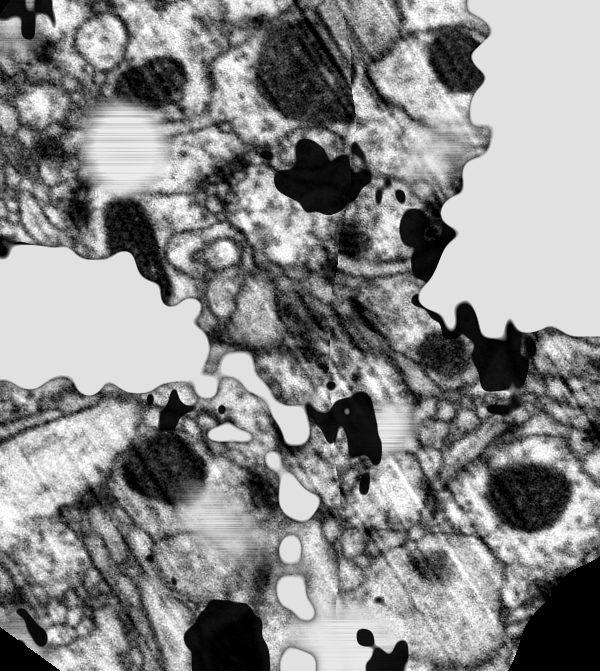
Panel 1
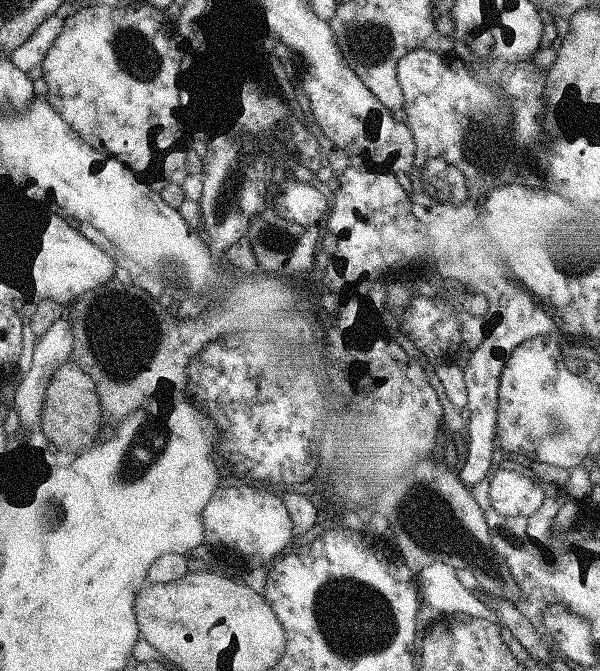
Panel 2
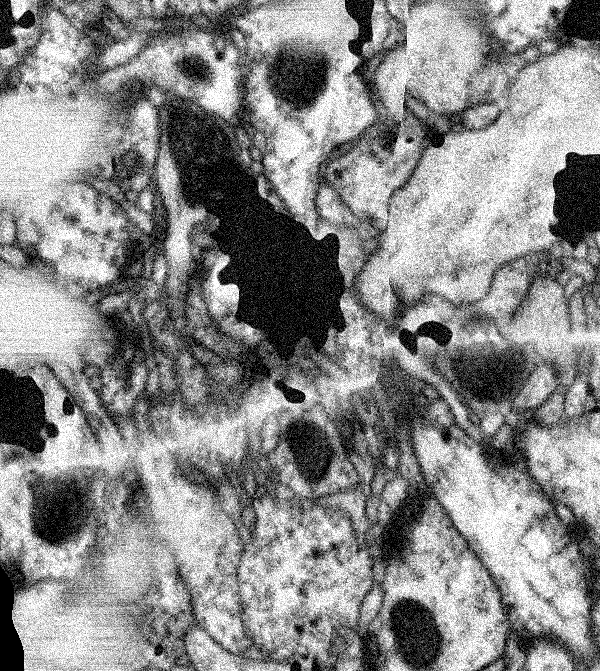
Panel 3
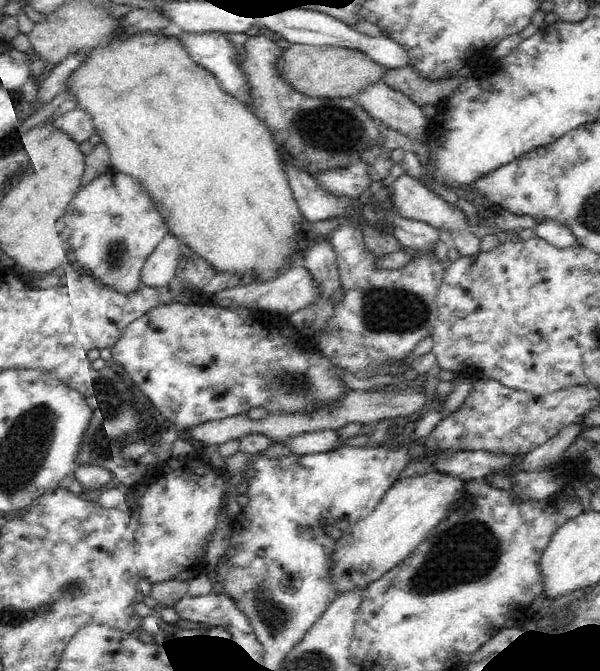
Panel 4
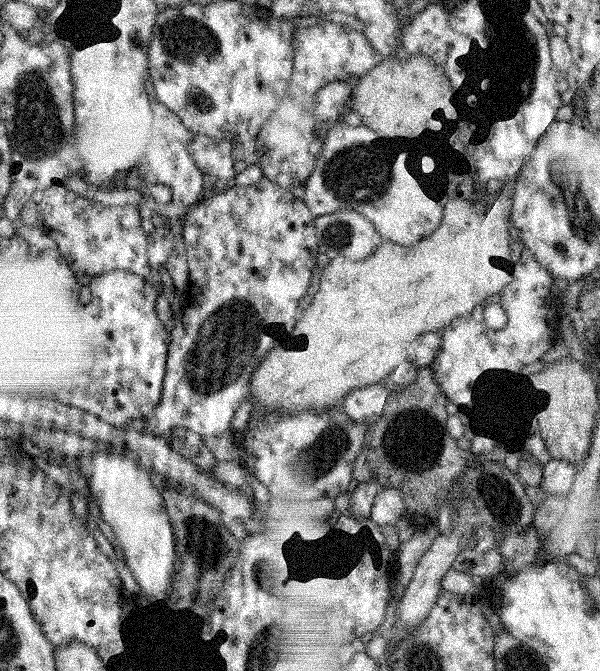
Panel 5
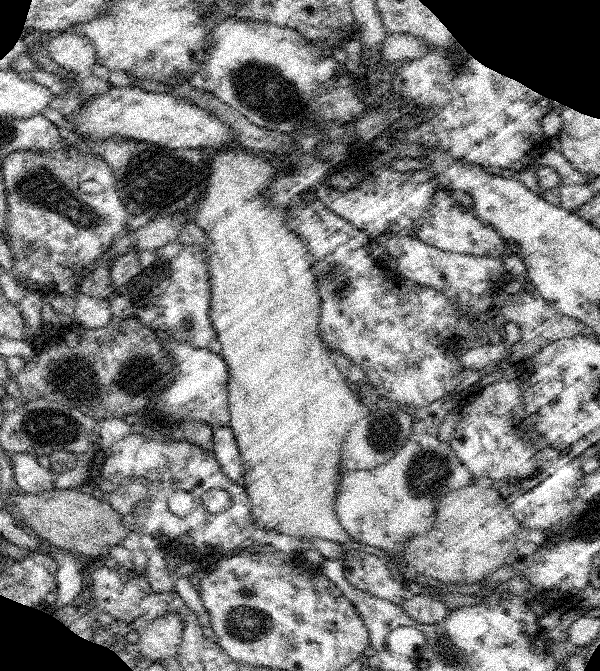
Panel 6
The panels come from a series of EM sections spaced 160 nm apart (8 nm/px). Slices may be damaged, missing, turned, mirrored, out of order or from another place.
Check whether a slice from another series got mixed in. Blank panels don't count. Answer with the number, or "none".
none

